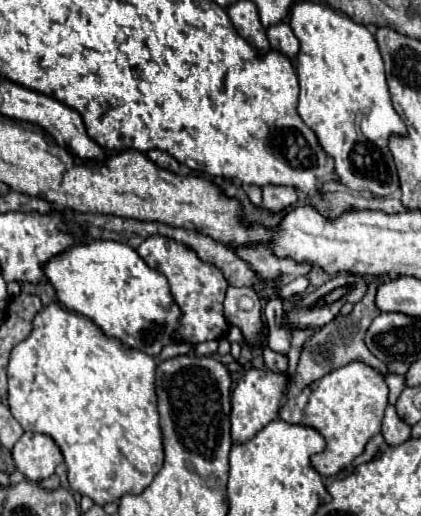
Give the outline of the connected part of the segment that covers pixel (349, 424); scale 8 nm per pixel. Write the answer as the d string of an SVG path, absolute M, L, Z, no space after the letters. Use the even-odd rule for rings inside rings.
M351 361L345 367L339 367L321 377L319 381L311 383L299 395L289 395L281 407L279 417L287 423L313 427L325 437L325 451L315 455L311 461L319 475L331 477L349 467L353 459L363 453L367 441L381 431L387 395L389 389L385 377L379 371L375 371L363 361Z

